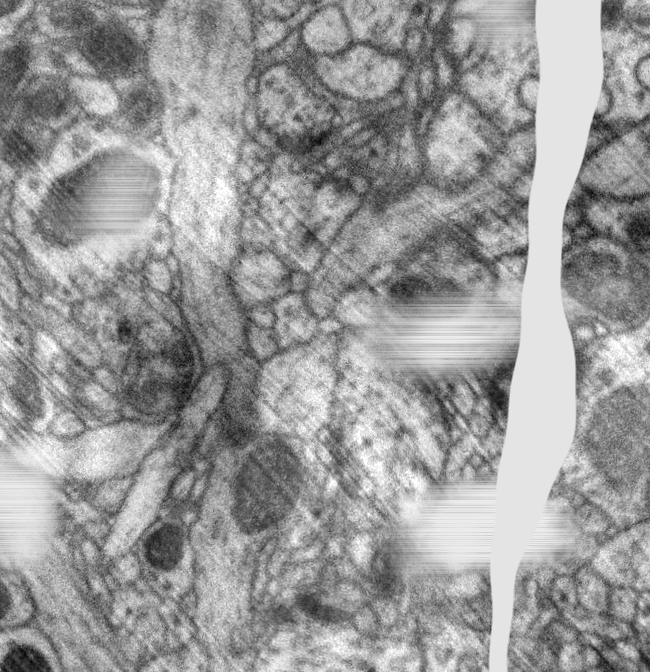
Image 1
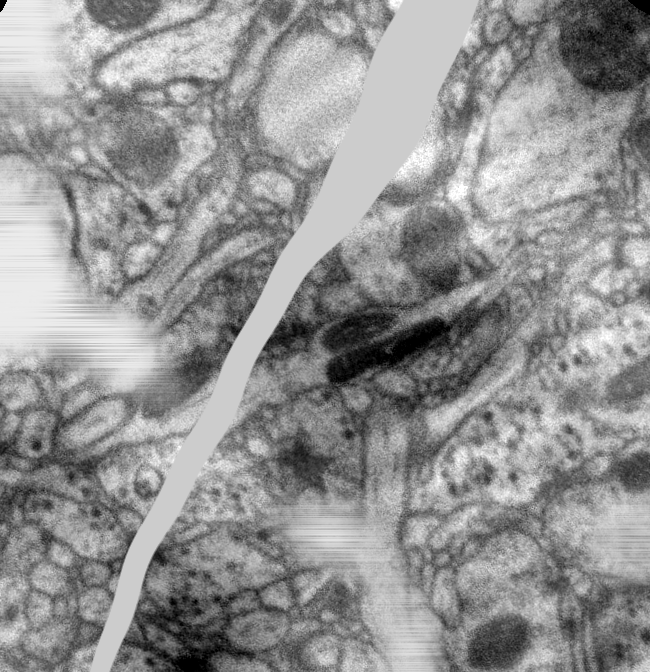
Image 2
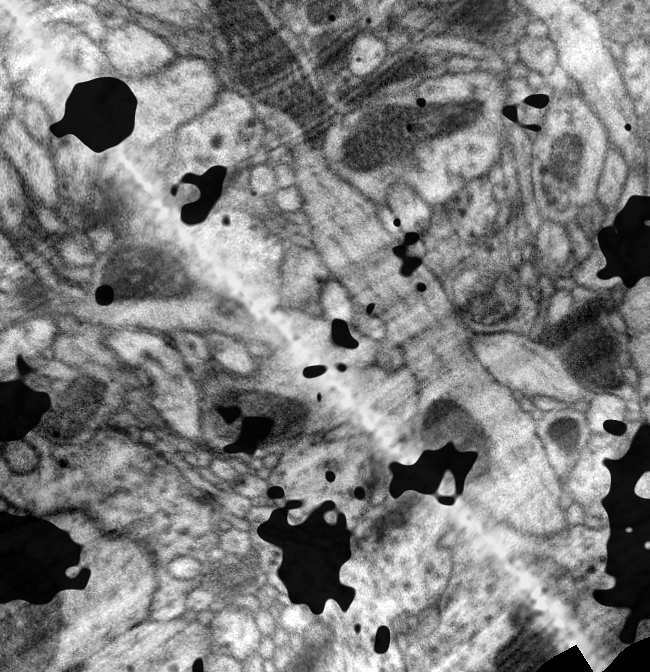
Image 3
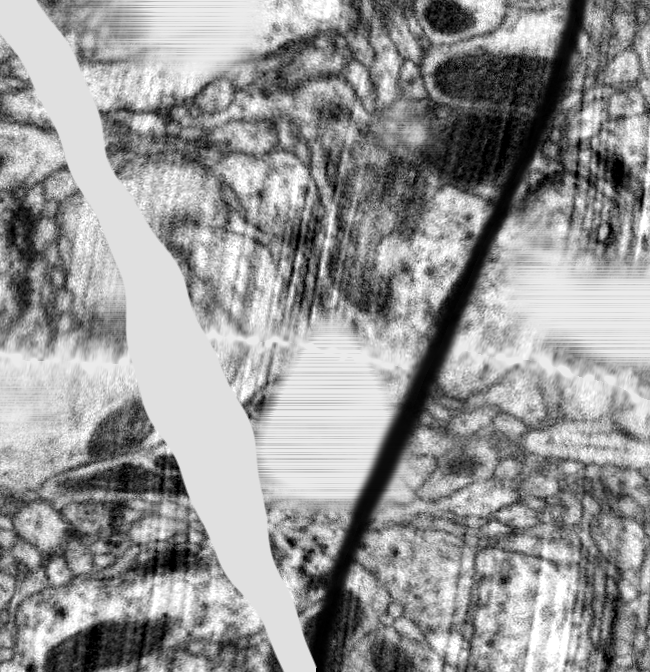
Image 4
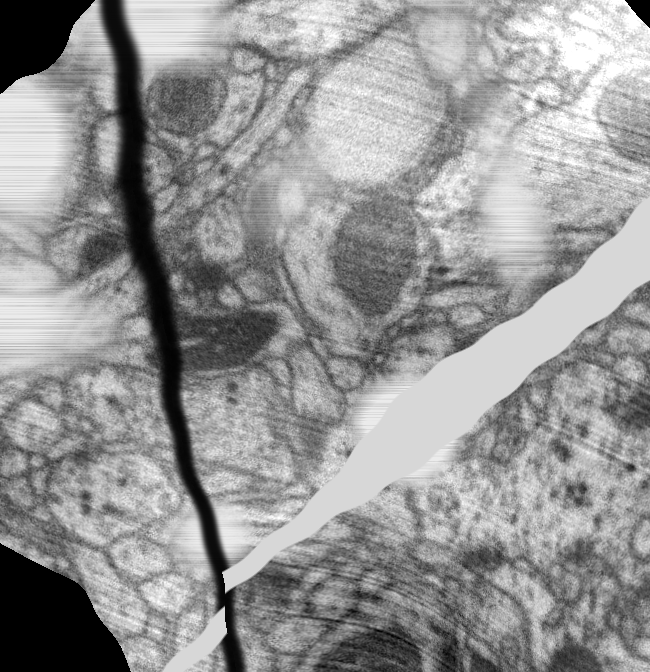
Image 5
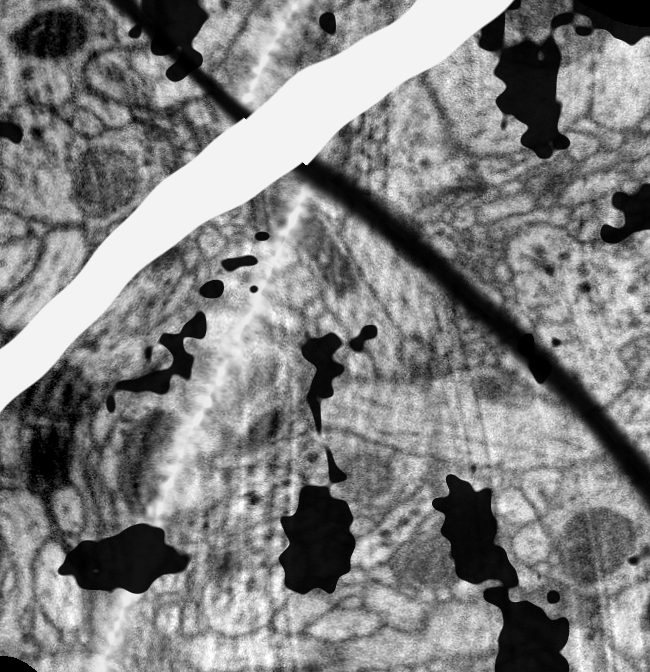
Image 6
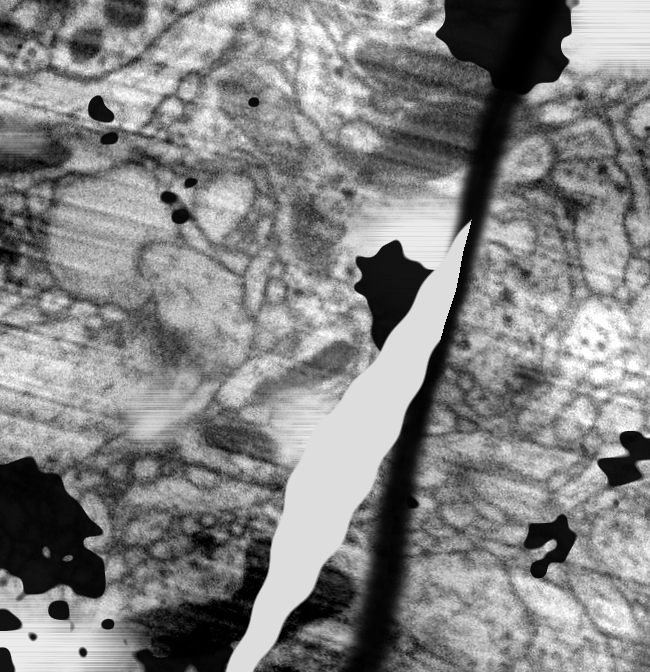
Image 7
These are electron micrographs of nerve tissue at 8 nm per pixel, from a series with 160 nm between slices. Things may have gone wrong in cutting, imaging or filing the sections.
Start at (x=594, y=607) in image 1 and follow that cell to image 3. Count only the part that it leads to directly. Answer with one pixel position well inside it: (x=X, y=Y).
(x=238, y=635)

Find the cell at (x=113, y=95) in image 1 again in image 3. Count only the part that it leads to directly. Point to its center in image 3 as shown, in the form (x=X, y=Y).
(x=366, y=53)

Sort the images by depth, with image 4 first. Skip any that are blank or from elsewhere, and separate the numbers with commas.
4, 7, 2, 5, 6, 3, 1

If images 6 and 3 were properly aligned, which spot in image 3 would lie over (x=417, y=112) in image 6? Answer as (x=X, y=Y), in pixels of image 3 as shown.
(x=110, y=486)

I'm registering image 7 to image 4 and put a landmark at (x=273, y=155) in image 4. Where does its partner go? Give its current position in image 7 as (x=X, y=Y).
(x=215, y=169)

